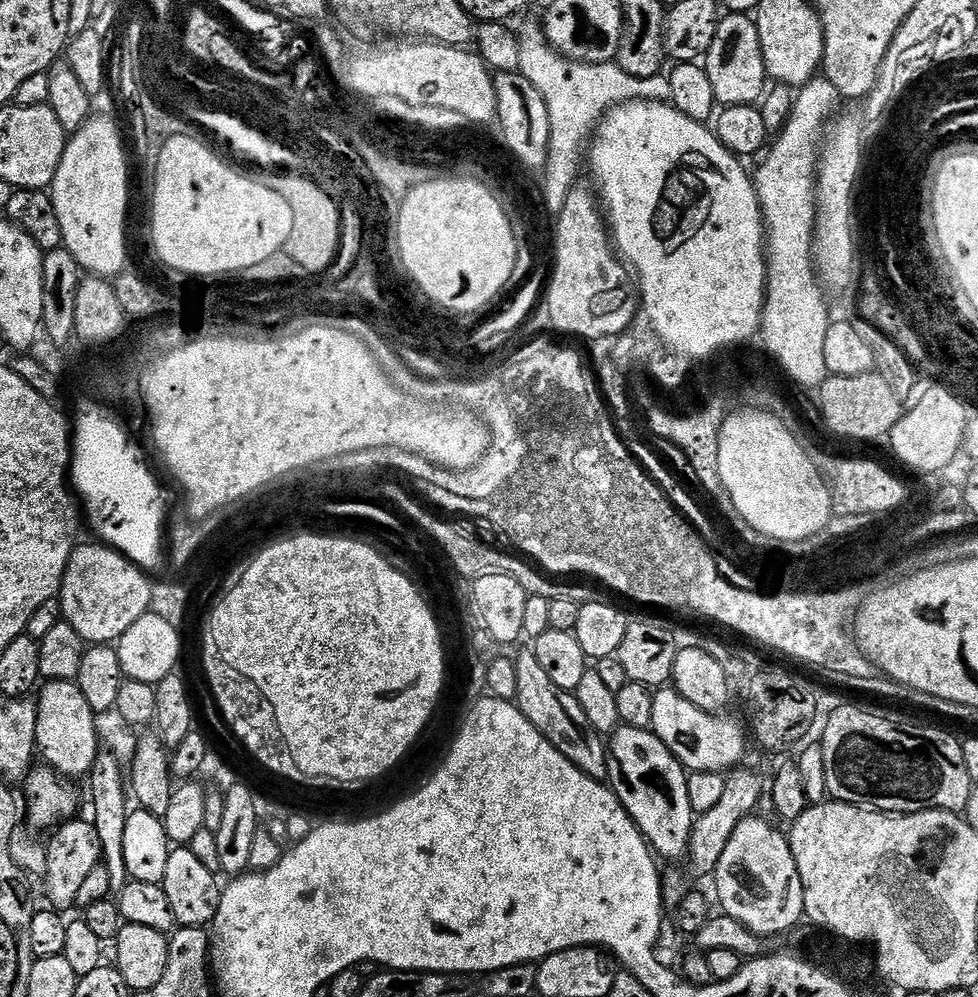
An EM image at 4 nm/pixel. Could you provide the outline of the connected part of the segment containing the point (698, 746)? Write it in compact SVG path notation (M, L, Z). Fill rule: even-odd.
M661 686L655 689L652 694L652 702L653 718L651 731L655 732L656 737L680 759L681 764L684 765L689 773L719 772L724 774L739 765L736 763L744 756L744 732L734 721L727 720L727 715L698 710L698 706L686 702L686 698L682 698L682 694L672 686Z

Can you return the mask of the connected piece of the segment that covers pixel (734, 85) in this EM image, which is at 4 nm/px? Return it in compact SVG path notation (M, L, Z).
M748 14L725 15L716 26L714 42L703 57L702 67L710 80L710 90L717 105L755 105L763 97L769 79L764 69L762 44L759 42L755 19Z

